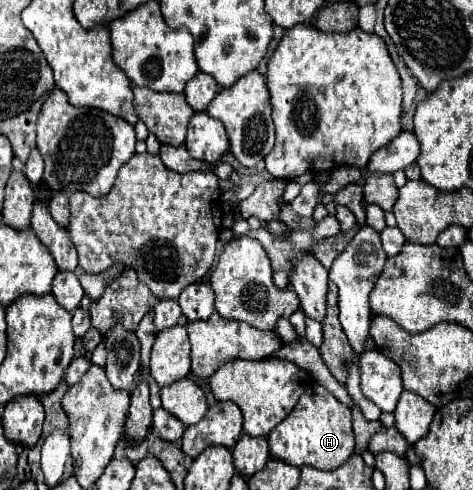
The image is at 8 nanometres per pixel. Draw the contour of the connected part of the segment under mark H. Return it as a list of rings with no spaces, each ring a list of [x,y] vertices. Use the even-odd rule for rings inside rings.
[[[315,382],[299,398],[289,418],[285,418],[285,422],[281,422],[281,426],[277,426],[273,434],[269,434],[267,442],[271,458],[283,460],[285,464],[297,468],[311,466],[317,470],[335,470],[343,462],[347,462],[355,452],[351,410],[341,404],[327,388]]]

